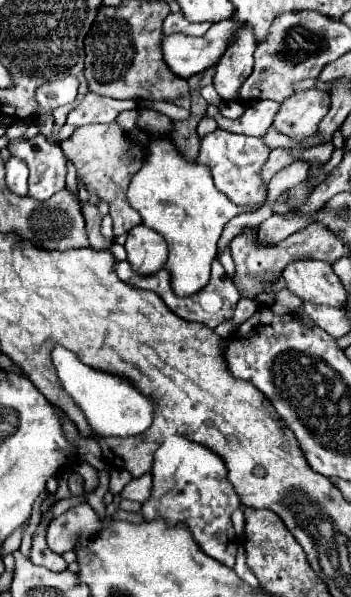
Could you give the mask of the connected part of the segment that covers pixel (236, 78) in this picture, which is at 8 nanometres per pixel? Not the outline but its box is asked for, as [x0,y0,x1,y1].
[213,25,255,101]

